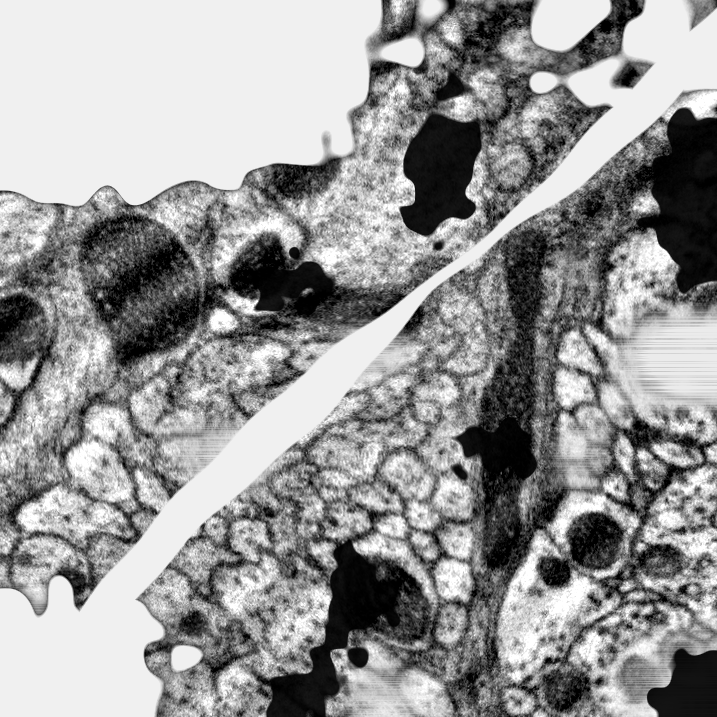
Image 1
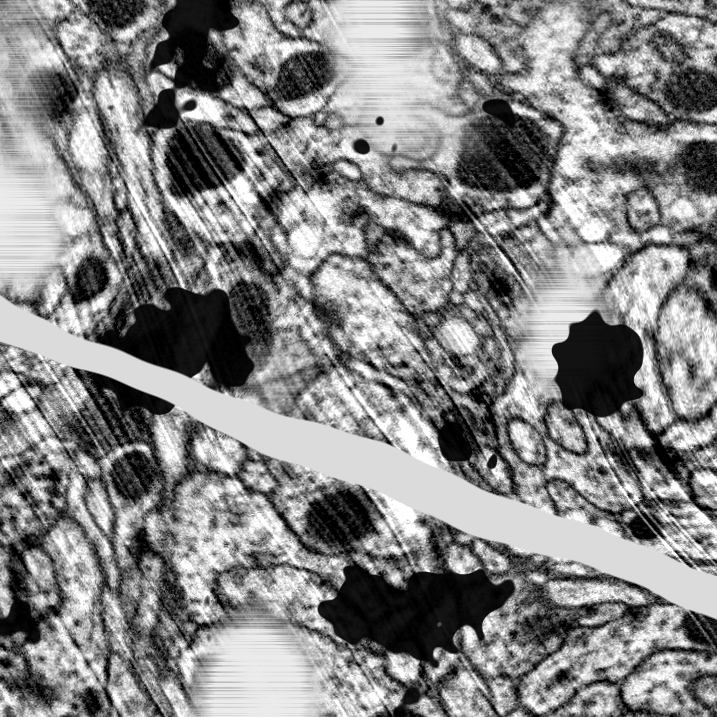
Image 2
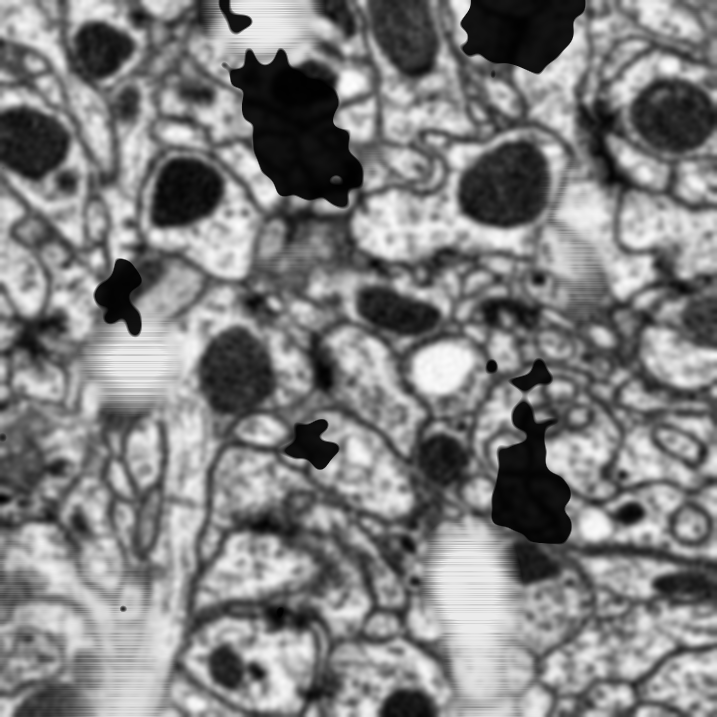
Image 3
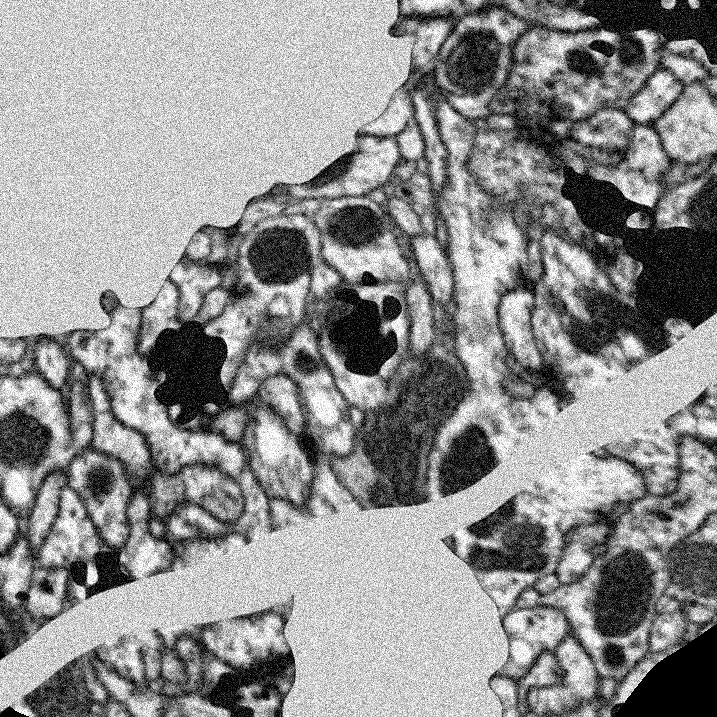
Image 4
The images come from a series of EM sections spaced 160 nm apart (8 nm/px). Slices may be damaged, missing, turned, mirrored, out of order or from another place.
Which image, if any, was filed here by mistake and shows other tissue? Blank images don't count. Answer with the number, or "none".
1

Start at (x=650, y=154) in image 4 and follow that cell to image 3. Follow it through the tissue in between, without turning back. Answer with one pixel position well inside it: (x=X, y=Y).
(x=265, y=665)

